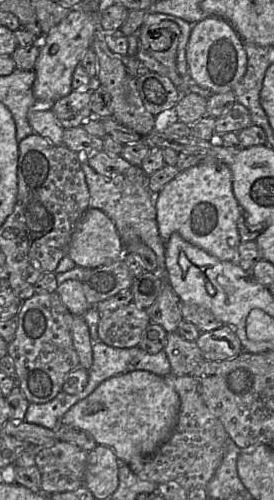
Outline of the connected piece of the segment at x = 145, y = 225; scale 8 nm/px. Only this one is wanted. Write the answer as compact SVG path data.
M85 161L82 163L82 170L85 174L88 186L90 201L89 208L102 210L114 222L120 236L122 228L133 228L138 236L155 253L158 267L155 274L162 280L167 280L165 267L165 243L162 240L157 224L156 195L149 188L149 176L140 166L132 165L125 175L107 177L97 173Z

